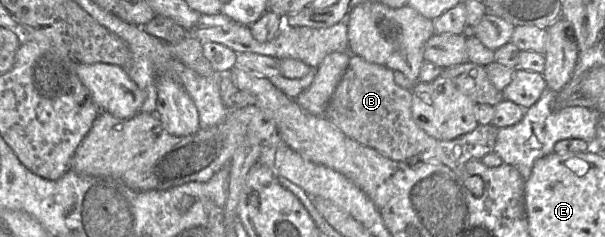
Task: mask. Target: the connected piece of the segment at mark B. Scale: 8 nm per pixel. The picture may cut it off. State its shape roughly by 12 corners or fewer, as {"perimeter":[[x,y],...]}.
{"perimeter":[[351,55],[323,116],[405,163],[465,164],[493,152],[498,129],[448,141],[414,121],[394,71]]}

